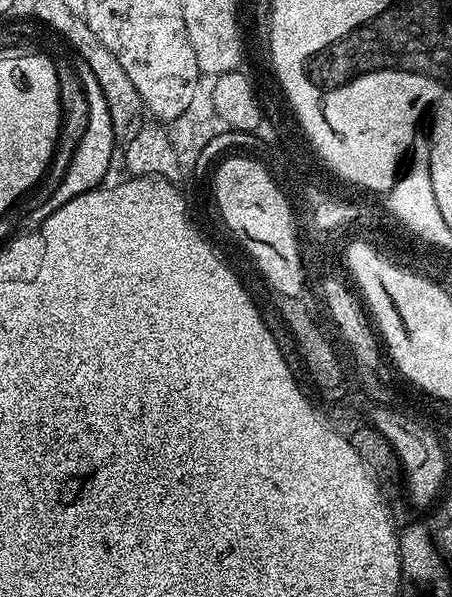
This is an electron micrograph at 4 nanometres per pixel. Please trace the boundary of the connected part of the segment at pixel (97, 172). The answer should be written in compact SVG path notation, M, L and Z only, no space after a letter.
M76 58L74 65L80 87L84 89L86 104L88 105L86 132L70 160L70 168L65 170L63 186L60 186L60 190L56 190L54 194L51 194L49 203L27 219L24 230L28 232L39 231L40 227L44 225L44 221L54 212L58 212L58 208L62 208L62 204L74 200L74 196L82 196L86 192L97 189L107 179L104 177L107 176L108 169L112 166L112 149L118 145L118 139L110 120L110 112L106 108L106 96L102 96L102 88L98 88L98 79L95 78L94 72L90 72L90 64L86 64L86 60Z

